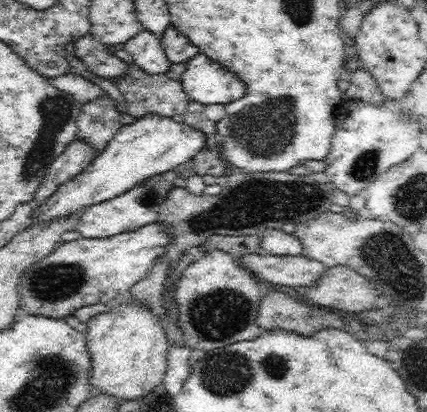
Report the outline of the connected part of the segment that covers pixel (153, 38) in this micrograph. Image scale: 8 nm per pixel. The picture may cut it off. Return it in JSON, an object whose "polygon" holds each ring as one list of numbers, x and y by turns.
{"polygon":[[145,29,127,41,124,49,131,54,133,61,149,74,165,73,171,65,161,36]]}

